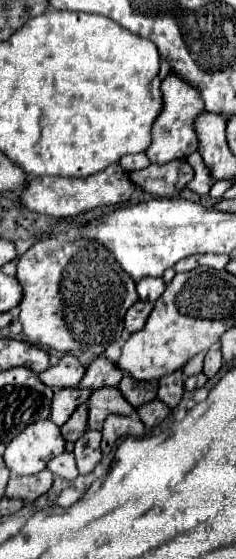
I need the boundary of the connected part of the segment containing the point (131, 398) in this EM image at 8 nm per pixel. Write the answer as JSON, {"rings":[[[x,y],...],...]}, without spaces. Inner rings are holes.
{"rings":[[[125,374],[123,380],[119,382],[121,394],[125,396],[125,400],[127,400],[133,408],[139,408],[141,404],[155,400],[155,398],[157,398],[157,388],[159,388],[159,382],[157,382],[157,380],[141,382],[141,380],[131,378],[129,374]]]}

